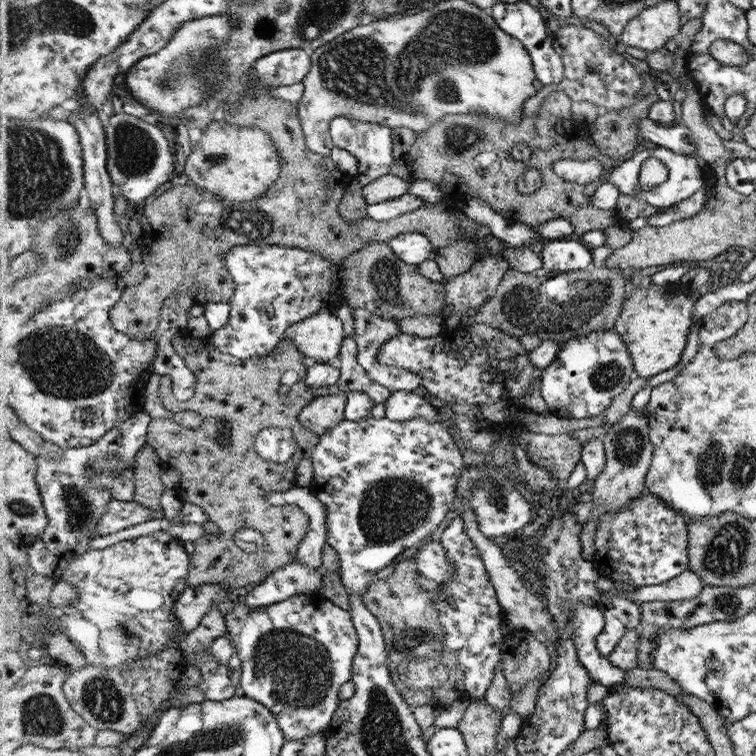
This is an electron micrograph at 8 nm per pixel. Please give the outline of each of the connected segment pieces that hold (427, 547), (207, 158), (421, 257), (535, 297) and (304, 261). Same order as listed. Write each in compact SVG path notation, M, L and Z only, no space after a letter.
M438 542L422 544L417 550L414 562L422 577L438 585L444 585L444 581L450 581L454 575L454 568L452 563L448 562L446 550Z
M222 117L203 132L186 164L192 184L228 201L248 201L265 195L281 171L281 155L268 133L256 127L234 126Z
M405 232L395 235L387 243L400 260L416 265L431 258L436 249L429 237L418 232Z
M509 269L480 311L471 317L464 312L460 324L494 325L513 337L537 336L561 346L578 335L614 328L627 293L625 276L619 270L576 269L552 275L547 271L524 274Z
M244 244L233 248L227 261L229 272L238 283L238 288L230 302L232 312L229 325L215 331L211 337L219 350L232 356L246 360L268 355L282 342L286 331L294 323L308 319L321 308L329 308L330 312L336 314L335 308L343 304L345 270L342 263L336 264L316 251L280 245Z

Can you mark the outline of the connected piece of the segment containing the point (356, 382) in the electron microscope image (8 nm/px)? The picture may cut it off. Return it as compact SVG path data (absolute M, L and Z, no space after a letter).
M345 338L341 344L339 367L340 376L336 386L342 392L360 391L365 392L376 404L384 403L392 394L391 389L385 385L378 384L368 377L368 373L356 361L356 355L359 352L357 342L352 338Z

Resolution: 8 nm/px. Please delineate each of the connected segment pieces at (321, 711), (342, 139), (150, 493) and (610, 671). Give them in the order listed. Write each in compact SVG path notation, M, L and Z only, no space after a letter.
M310 593L291 596L256 612L247 609L242 599L235 603L225 618L242 662L241 685L245 696L261 701L266 708L272 709L286 739L303 740L324 731L340 706L342 684L352 680L353 660L360 646L350 613L335 606L320 593Z
M338 117L332 122L331 134L336 151L348 152L358 159L358 170L353 177L358 179L362 186L388 174L389 167L394 161L392 129L377 123Z
M148 444L137 456L137 491L135 501L151 508L155 518L165 518L163 496L167 491L166 483L162 478L166 465L158 451Z
M576 605L570 611L570 627L573 628L574 644L577 645L577 655L580 661L590 671L594 683L605 687L624 684L624 671L614 665L609 657L606 657L597 648L597 636L601 634L606 626L605 612L594 605Z

